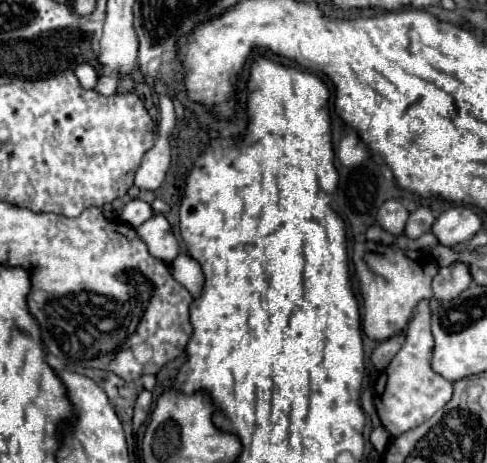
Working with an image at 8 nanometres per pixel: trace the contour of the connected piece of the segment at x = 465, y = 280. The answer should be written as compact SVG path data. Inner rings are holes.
M453 263L449 267L441 267L439 273L433 279L433 293L439 301L455 299L455 295L461 295L471 285L471 275L467 265Z

